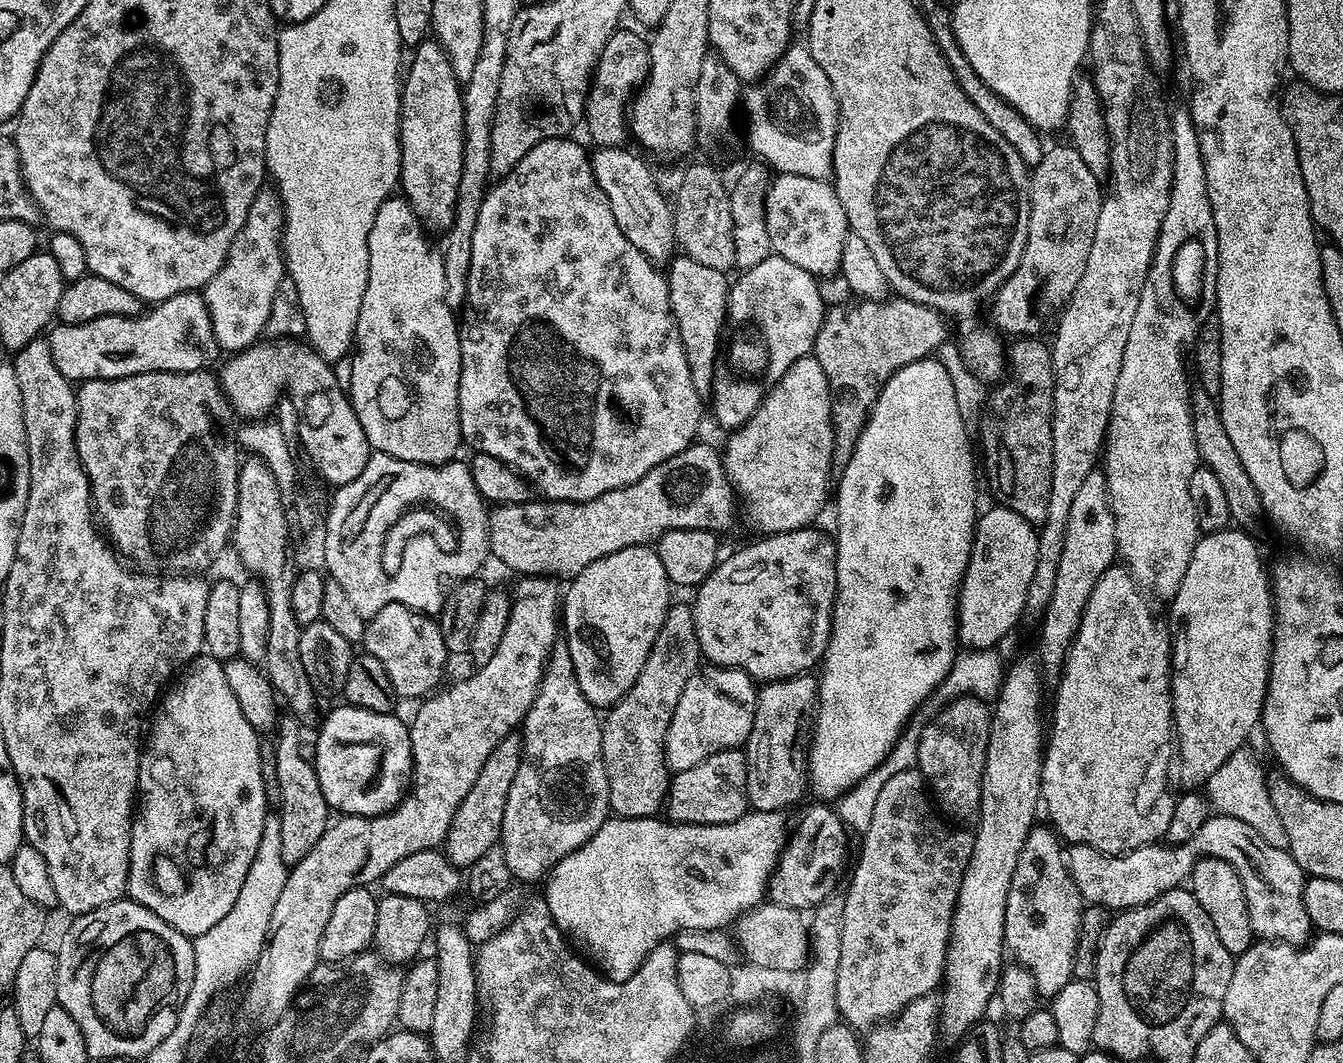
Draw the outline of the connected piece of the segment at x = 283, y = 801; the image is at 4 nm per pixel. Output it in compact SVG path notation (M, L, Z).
M284 714L274 725L274 741L278 756L278 790L280 802L278 815L282 830L282 862L289 866L302 862L310 850L322 838L330 823L330 809L326 798L322 798L322 786L318 786L316 765L304 757L304 748L300 745L301 721L291 714Z

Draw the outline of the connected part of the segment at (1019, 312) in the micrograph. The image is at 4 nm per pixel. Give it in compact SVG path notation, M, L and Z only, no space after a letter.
M1064 144L1058 145L1057 148L1049 147L1041 161L1031 169L1028 181L1026 246L1022 250L1020 265L1016 267L1014 274L1010 274L1010 278L1006 278L1006 282L990 301L993 320L991 323L997 333L1008 338L1039 337L1044 324L1051 325L1057 319L1058 313L1074 294L1078 282L1082 282L1086 258L1090 258L1090 246L1094 230L1098 226L1100 207L1104 201L1102 188L1100 192L1102 180L1090 170L1090 166L1086 166L1086 162L1082 162L1082 154L1078 154L1076 148Z

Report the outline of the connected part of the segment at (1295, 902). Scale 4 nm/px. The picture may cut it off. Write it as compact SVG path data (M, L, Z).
M1219 814L1209 815L1208 820L1202 822L1202 830L1194 834L1190 844L1197 848L1197 853L1222 858L1222 862L1232 864L1234 870L1238 870L1246 894L1250 926L1261 941L1307 945L1314 927L1303 906L1306 873L1296 865L1291 852L1270 846L1270 842L1262 839L1258 830L1250 830L1246 822Z

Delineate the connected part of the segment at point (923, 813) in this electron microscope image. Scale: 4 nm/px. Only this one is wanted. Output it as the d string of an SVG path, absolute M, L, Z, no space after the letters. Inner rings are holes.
M907 768L882 786L870 826L862 834L860 857L856 860L848 892L843 893L842 954L838 958L836 995L843 1023L853 1029L868 1030L895 1018L910 1002L931 996L941 987L952 915L956 912L962 874L970 862L973 833L947 828L934 808L932 813L931 807L924 777L916 768Z

